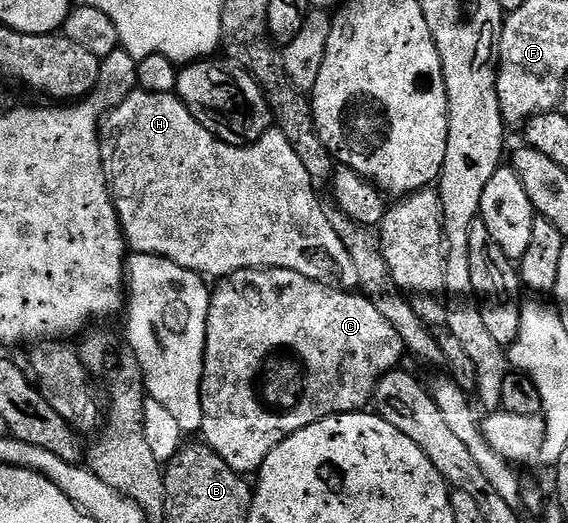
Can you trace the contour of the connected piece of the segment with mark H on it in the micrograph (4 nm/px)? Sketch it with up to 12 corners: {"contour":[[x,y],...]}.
{"contour":[[176,93],[101,123],[134,254],[213,280],[355,263],[276,128],[219,140]]}

